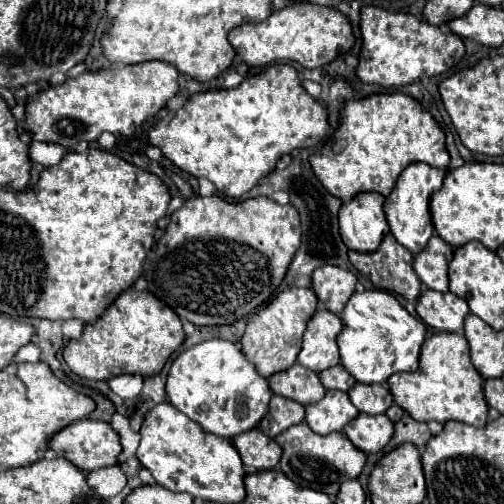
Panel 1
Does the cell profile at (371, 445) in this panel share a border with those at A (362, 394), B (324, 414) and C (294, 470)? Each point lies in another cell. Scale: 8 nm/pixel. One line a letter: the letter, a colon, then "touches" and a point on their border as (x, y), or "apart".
A: touches (372, 414)
B: touches (350, 421)
C: touches (354, 444)

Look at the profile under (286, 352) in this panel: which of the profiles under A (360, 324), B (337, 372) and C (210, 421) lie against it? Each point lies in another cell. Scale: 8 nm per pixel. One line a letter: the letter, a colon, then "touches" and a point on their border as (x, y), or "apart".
A: apart
B: apart
C: touches (251, 362)

